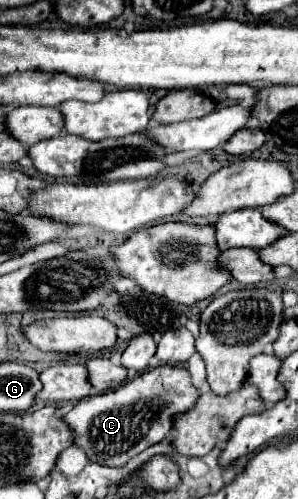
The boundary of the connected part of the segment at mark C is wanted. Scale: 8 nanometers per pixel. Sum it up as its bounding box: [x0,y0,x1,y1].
[65,364,199,466]

